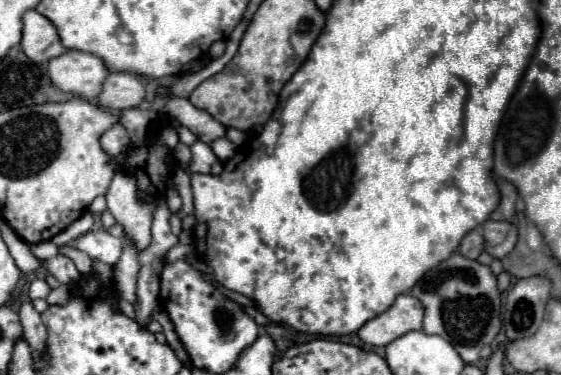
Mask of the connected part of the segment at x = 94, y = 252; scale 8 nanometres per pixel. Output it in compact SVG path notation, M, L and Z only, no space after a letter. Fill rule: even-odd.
M99 229L99 231L89 231L89 233L81 235L79 239L73 239L69 245L73 249L87 253L95 261L115 265L119 255L121 255L121 249L123 249L123 239L113 237L105 229Z

